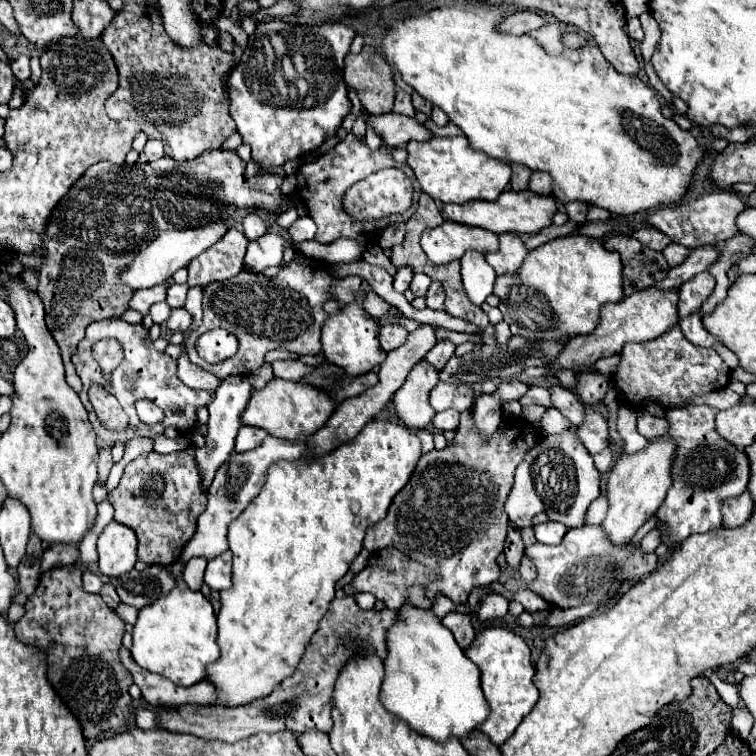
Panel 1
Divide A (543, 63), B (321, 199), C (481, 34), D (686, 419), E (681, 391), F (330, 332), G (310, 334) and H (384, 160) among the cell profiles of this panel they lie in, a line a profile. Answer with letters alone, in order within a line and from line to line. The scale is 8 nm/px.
A C
B H
D
E
F
G

